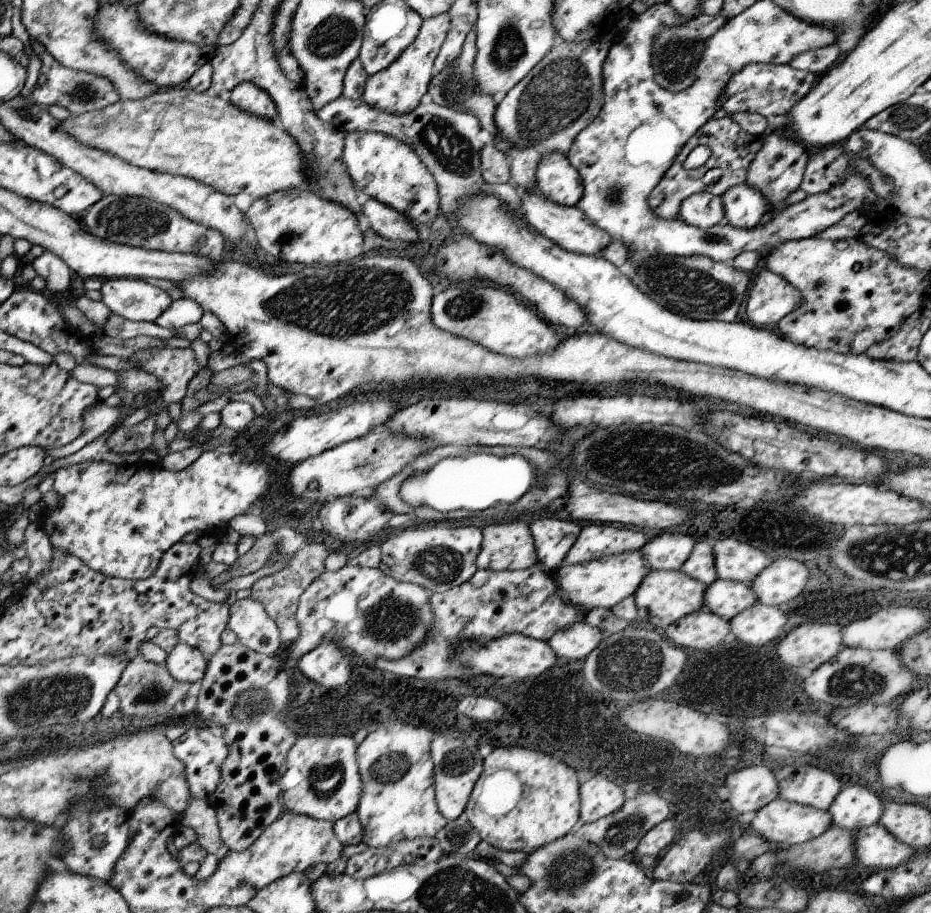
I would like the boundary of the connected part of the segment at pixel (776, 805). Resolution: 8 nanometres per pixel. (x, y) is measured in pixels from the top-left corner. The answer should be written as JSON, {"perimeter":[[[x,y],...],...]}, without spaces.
{"perimeter":[[[777,796],[775,800],[771,800],[769,804],[765,804],[763,808],[759,808],[755,812],[755,818],[749,822],[749,826],[757,832],[757,836],[763,842],[787,844],[791,848],[791,846],[799,846],[807,840],[813,840],[813,838],[821,836],[833,824],[831,824],[829,812],[821,812],[821,810],[811,808],[811,806],[801,806],[801,804],[795,804],[795,802],[787,802],[787,800],[781,800]]]}

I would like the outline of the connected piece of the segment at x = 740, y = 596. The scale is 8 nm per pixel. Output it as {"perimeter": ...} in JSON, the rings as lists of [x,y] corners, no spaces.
{"perimeter":[[[715,580],[705,588],[703,594],[703,610],[717,614],[725,622],[737,616],[741,610],[747,610],[757,602],[751,586],[743,582]]]}

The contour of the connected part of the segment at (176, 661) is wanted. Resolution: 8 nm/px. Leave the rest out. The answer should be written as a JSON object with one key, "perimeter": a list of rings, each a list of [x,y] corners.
{"perimeter":[[[177,644],[165,660],[165,668],[169,674],[185,684],[193,684],[197,680],[203,680],[205,668],[207,668],[207,658],[203,656],[201,650],[189,646],[189,644]]]}

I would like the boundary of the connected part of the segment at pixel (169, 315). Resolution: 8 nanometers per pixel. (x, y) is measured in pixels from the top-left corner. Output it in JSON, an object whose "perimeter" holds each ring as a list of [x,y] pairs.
{"perimeter":[[[179,298],[169,304],[169,308],[155,320],[155,324],[161,328],[167,328],[167,330],[177,330],[183,326],[199,324],[201,316],[203,316],[203,310],[195,300]]]}

